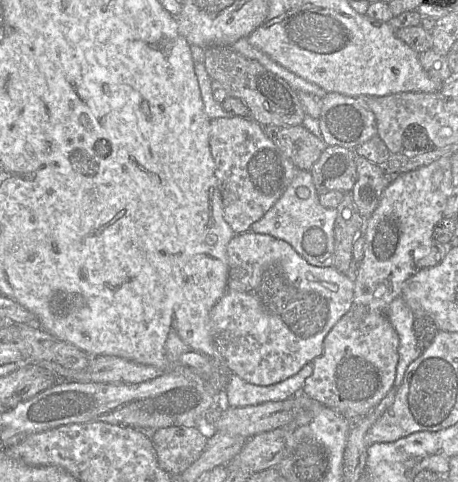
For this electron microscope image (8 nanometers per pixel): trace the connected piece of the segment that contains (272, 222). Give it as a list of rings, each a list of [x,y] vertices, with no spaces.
[[[297,169],[281,197],[262,218],[251,225],[250,230],[285,240],[311,265],[330,267],[334,260],[336,216],[336,208],[326,208],[320,204],[319,193],[314,186],[311,172]]]

